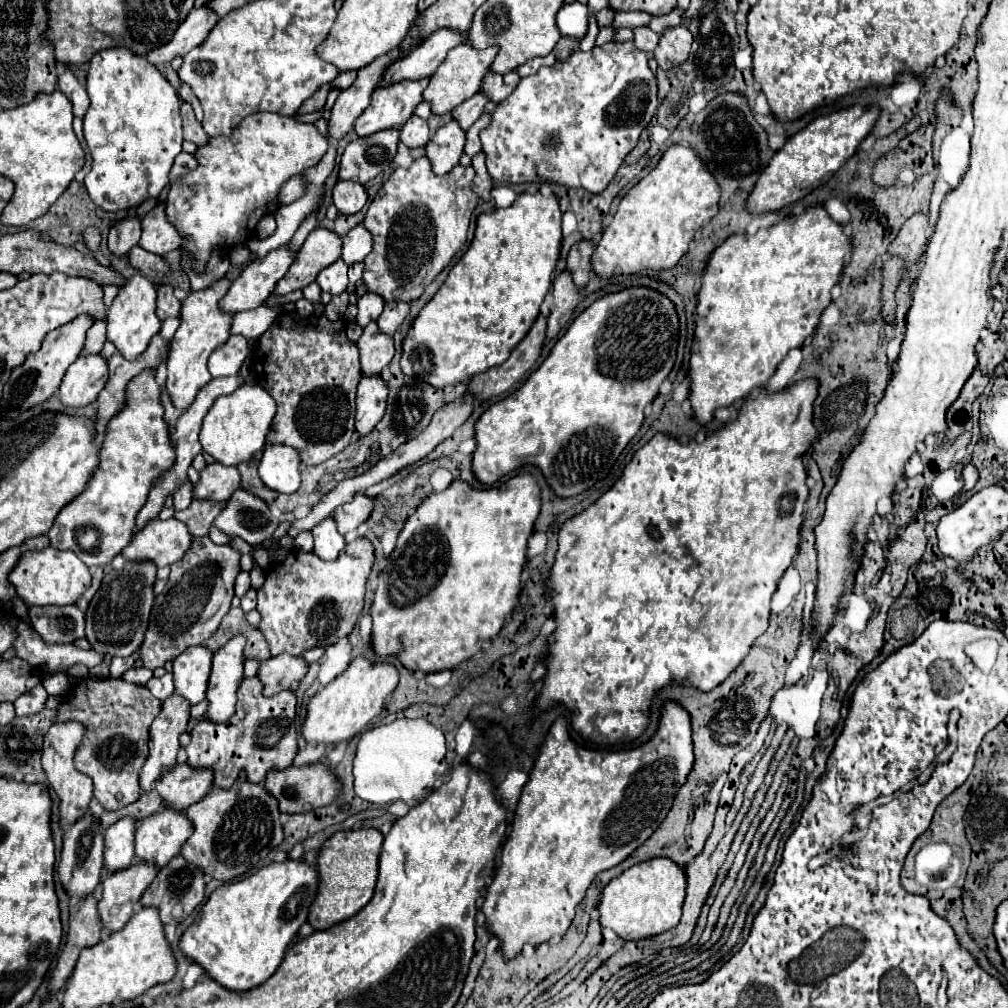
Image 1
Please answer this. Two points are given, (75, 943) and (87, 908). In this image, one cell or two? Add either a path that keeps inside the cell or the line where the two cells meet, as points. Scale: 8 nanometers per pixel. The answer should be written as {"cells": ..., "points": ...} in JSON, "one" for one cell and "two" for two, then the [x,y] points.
{"cells":"one","points":[[83,926]]}

